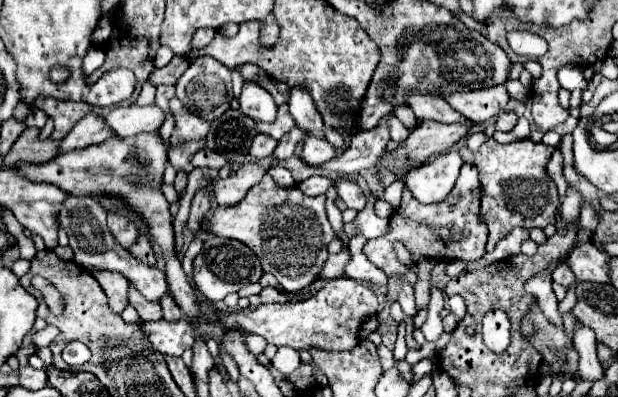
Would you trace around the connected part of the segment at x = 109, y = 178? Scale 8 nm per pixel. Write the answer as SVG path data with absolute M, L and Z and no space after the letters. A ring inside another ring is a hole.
M158 132L150 134L138 134L132 138L108 138L106 142L92 144L88 148L80 150L70 150L60 156L56 156L50 162L44 164L32 164L32 162L20 162L16 166L16 172L32 182L48 182L56 184L60 190L66 194L82 196L82 194L114 194L140 212L144 220L150 226L150 236L160 244L164 258L166 258L166 278L168 278L168 288L176 300L176 304L186 312L186 318L190 322L196 322L200 316L196 296L192 292L192 286L182 270L182 264L178 260L178 254L174 252L174 232L172 232L172 214L168 210L168 200L160 192L160 182L164 174L164 166L168 162L166 148L162 144L162 138Z

